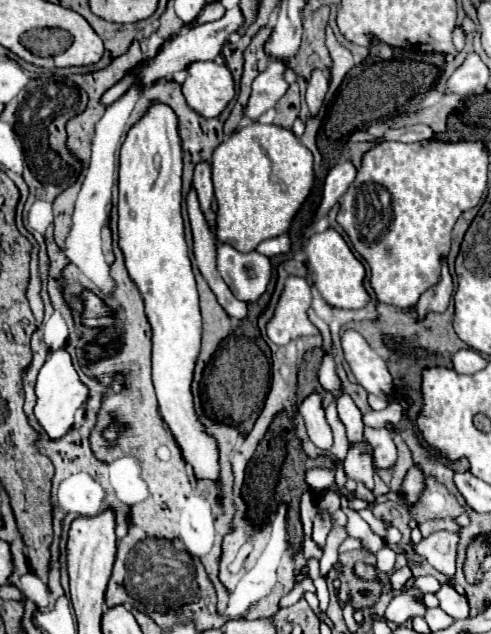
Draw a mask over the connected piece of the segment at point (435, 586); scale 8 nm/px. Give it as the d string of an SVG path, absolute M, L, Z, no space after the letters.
M420 576L414 580L414 584L422 590L422 592L430 592L430 594L436 594L440 590L440 582L434 578L434 576Z

